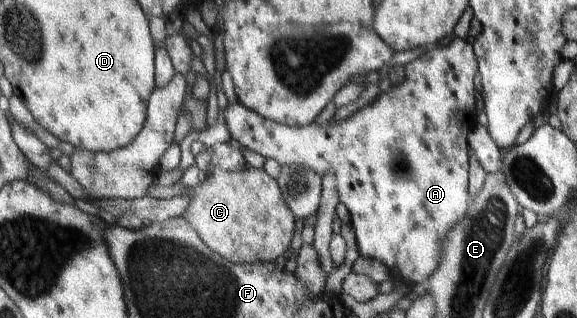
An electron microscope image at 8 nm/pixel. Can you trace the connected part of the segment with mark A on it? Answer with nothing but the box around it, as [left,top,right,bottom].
[223,37,478,286]

